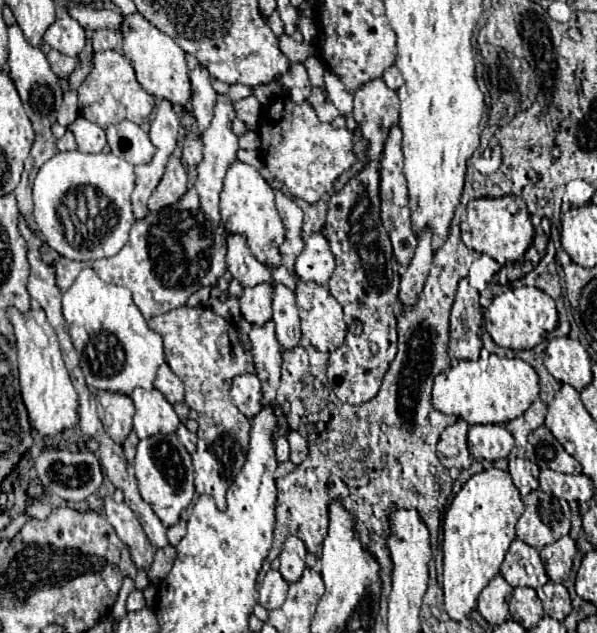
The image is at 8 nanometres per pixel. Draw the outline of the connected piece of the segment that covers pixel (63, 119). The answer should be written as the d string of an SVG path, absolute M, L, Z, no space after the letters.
M70 90L64 94L64 102L57 114L57 122L60 126L68 126L76 116L78 116L78 98L76 98L76 90Z

